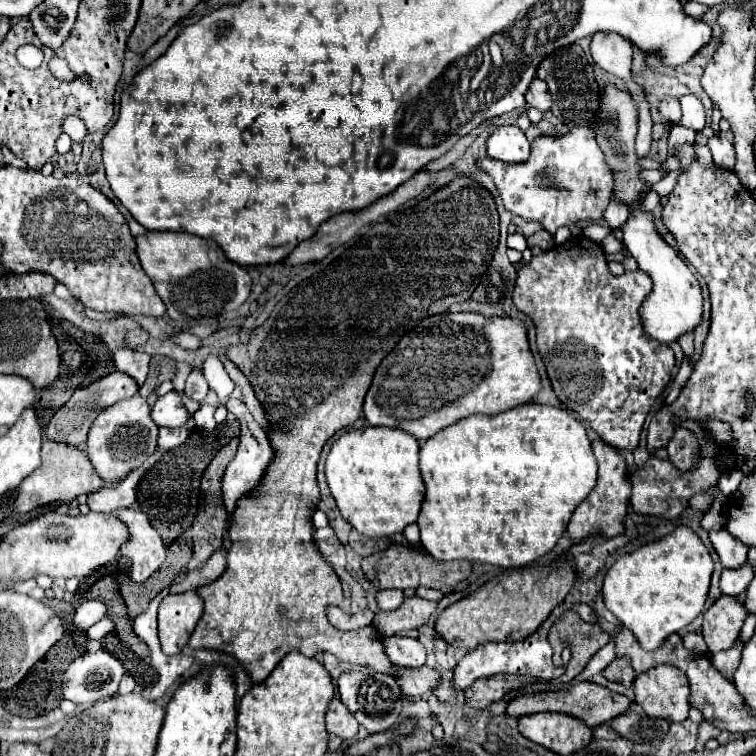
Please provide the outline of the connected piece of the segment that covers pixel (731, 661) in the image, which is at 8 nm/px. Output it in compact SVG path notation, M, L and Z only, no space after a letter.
M738 637L730 649L714 653L714 665L718 667L718 671L722 671L722 675L726 679L732 679L738 663L740 663L740 655L742 655L742 641Z

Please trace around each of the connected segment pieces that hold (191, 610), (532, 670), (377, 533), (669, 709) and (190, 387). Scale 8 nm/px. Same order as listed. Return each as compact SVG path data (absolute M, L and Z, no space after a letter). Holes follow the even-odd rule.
M186 591L182 595L166 595L158 609L158 633L160 645L166 655L176 655L188 643L204 603L196 591Z
M560 605L556 611L552 611L552 615L542 623L542 627L532 633L530 637L526 637L524 641L518 643L488 643L486 647L478 647L478 651L468 651L460 663L454 669L452 675L452 687L456 691L466 691L476 679L480 677L488 677L488 675L496 675L496 673L512 673L512 675L530 675L530 677L540 677L540 679L558 679L564 669L566 669L566 649L562 651L562 665L556 667L552 661L552 647L548 643L548 631L554 625L554 621L558 619L558 615L562 615L566 611L564 605Z
M358 427L348 433L344 433L330 449L328 461L326 461L326 479L328 479L328 489L338 505L340 515L360 533L370 539L378 537L392 537L404 531L406 525L416 523L420 505L424 501L424 481L420 473L420 463L418 463L418 451L420 443L416 437L406 435L402 431L394 431L390 427Z
M662 665L634 679L636 703L648 717L666 719L670 723L682 723L688 719L688 679L684 671Z
M198 371L190 373L190 377L188 377L188 381L186 381L186 389L184 389L184 393L186 393L186 397L190 397L190 399L202 401L204 395L208 393L208 383L206 383L206 379L204 379ZM194 393L200 393L200 395L196 397Z

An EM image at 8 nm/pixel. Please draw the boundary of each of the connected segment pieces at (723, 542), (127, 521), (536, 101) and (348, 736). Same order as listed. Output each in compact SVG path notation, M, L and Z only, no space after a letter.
M710 531L708 535L726 569L738 569L742 567L742 563L746 563L748 547L740 539L736 539L728 531Z
M122 507L114 511L114 517L128 527L130 535L120 547L120 553L132 563L130 577L142 583L162 565L162 561L166 559L166 547L142 509Z
M534 79L528 93L526 93L526 103L530 107L536 107L538 111L548 111L550 109L550 91L542 79Z
M338 697L330 703L330 709L326 713L326 725L328 733L334 733L344 741L352 741L358 733L358 721L350 715L350 711L346 711L346 707L342 707L342 701Z

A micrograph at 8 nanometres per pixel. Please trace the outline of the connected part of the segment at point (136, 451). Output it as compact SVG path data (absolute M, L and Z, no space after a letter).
M134 395L102 411L88 431L88 459L94 471L110 485L118 485L126 475L138 469L156 451L158 427L150 419L150 405L144 397Z

